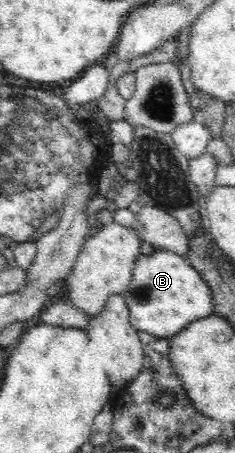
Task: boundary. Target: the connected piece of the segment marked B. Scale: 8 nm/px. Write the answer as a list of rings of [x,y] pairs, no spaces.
[[[154,250],[149,255],[139,254],[131,271],[130,285],[122,297],[130,314],[130,325],[134,326],[135,330],[151,334],[155,338],[167,339],[167,341],[174,338],[192,322],[207,318],[213,313],[210,287],[207,286],[205,279],[185,261],[185,257],[175,254],[174,251]]]

